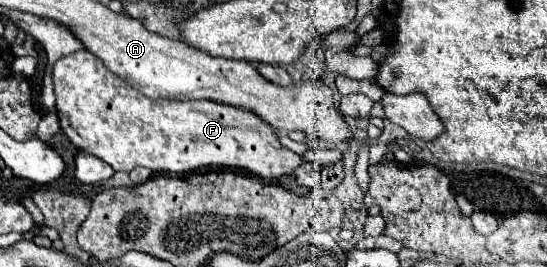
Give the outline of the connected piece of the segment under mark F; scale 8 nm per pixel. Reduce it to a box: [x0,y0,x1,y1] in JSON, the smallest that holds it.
[52,51,300,181]

